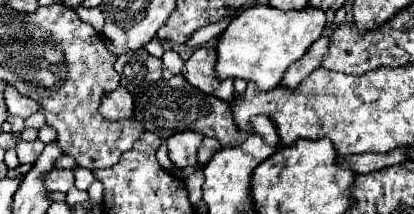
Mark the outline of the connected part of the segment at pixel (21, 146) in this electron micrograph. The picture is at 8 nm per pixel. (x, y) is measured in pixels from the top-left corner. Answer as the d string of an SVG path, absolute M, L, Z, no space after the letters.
M36 139L36 141L32 141L32 143L20 141L20 143L16 145L18 161L20 161L20 163L28 163L28 165L32 165L32 163L36 161L36 157L42 153L42 149L44 149L44 143L42 143L40 139Z

